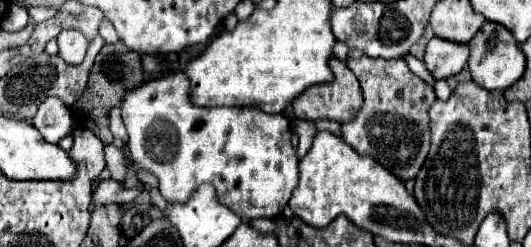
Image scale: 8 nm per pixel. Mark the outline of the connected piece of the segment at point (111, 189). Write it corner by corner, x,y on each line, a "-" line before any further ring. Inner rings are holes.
97,180
91,198
93,198
93,206
109,206
109,204
121,206
121,204
129,204
141,190
143,184
137,184
135,188
125,188
115,180

